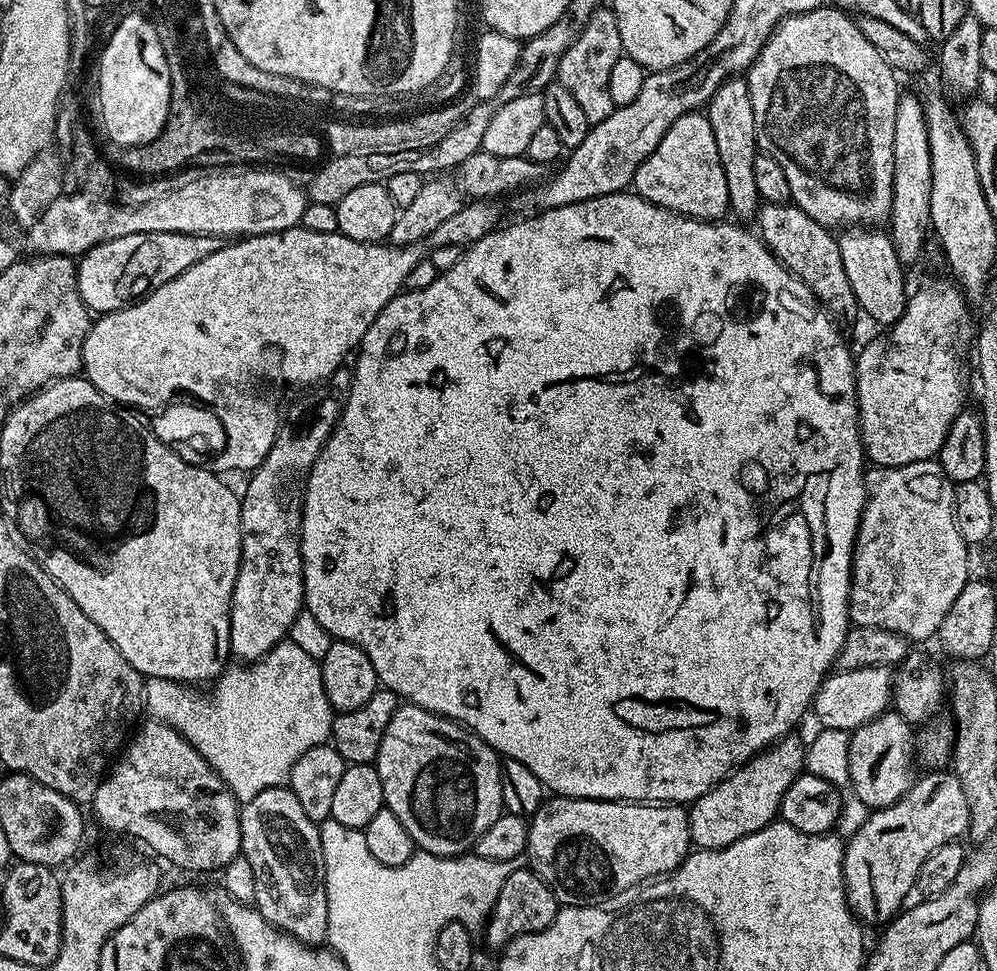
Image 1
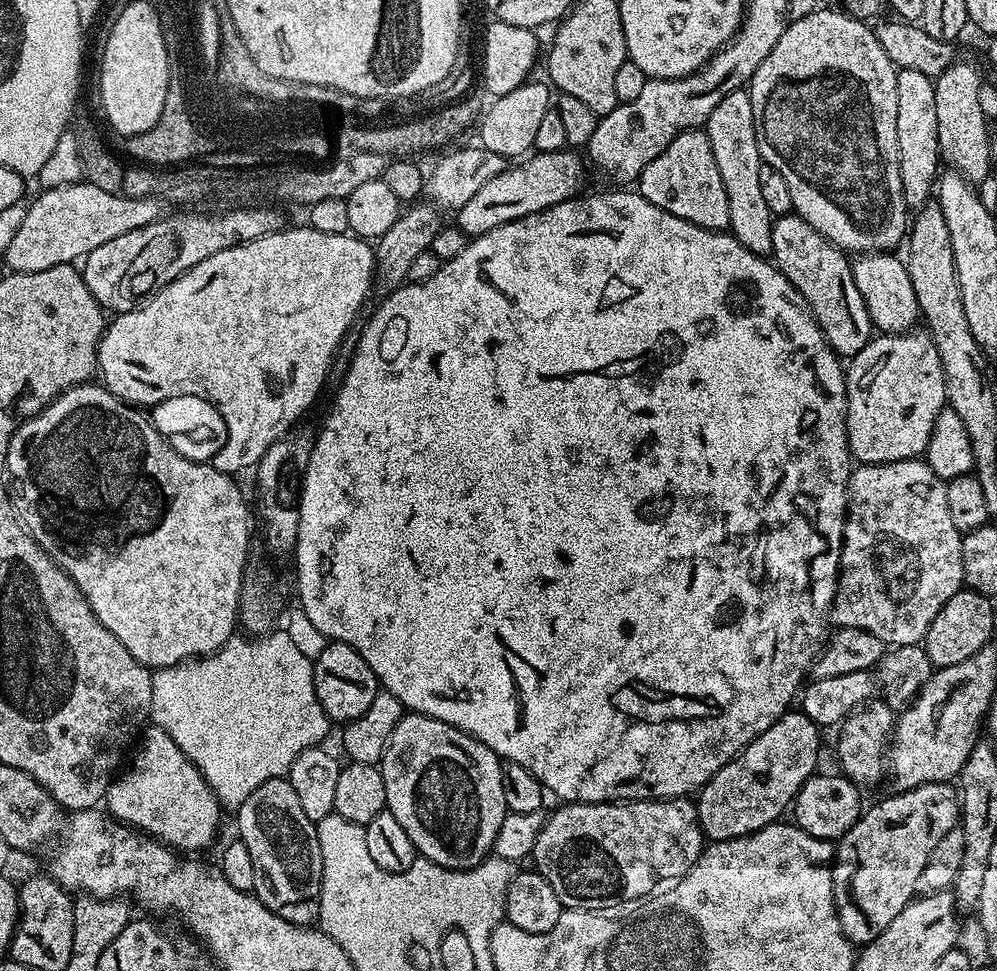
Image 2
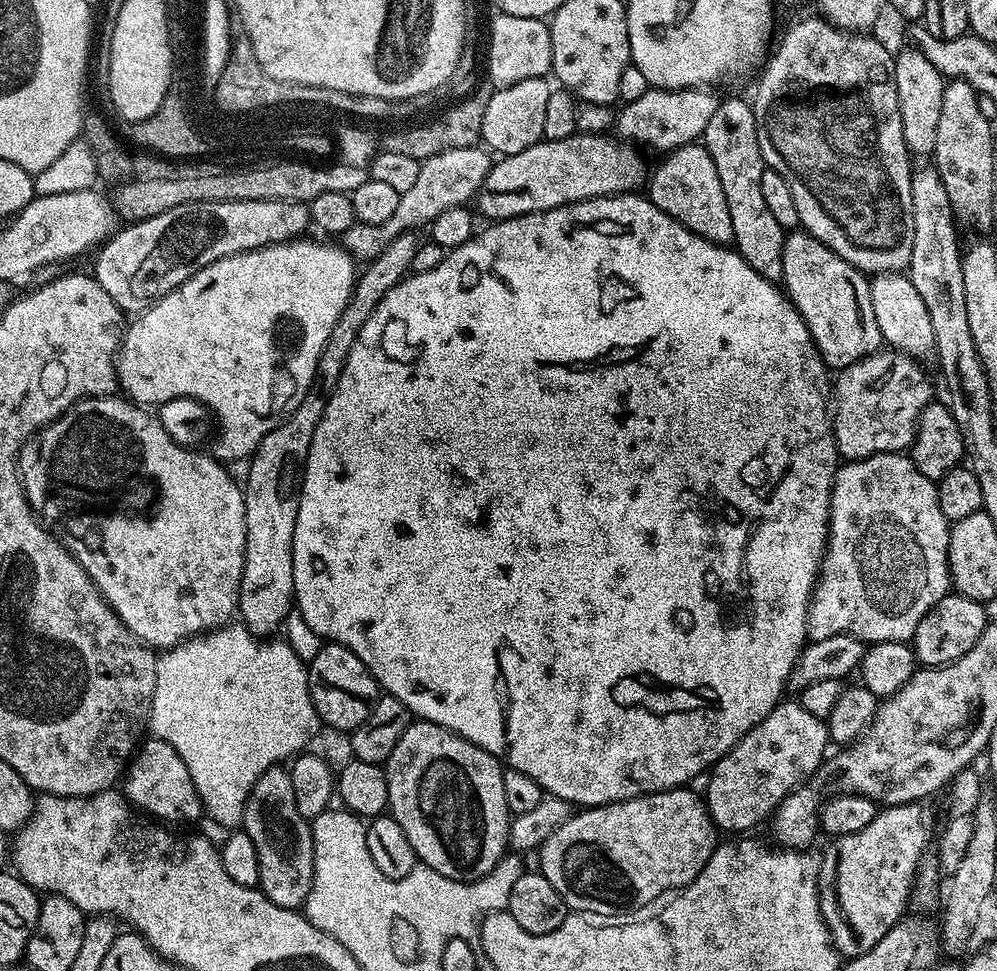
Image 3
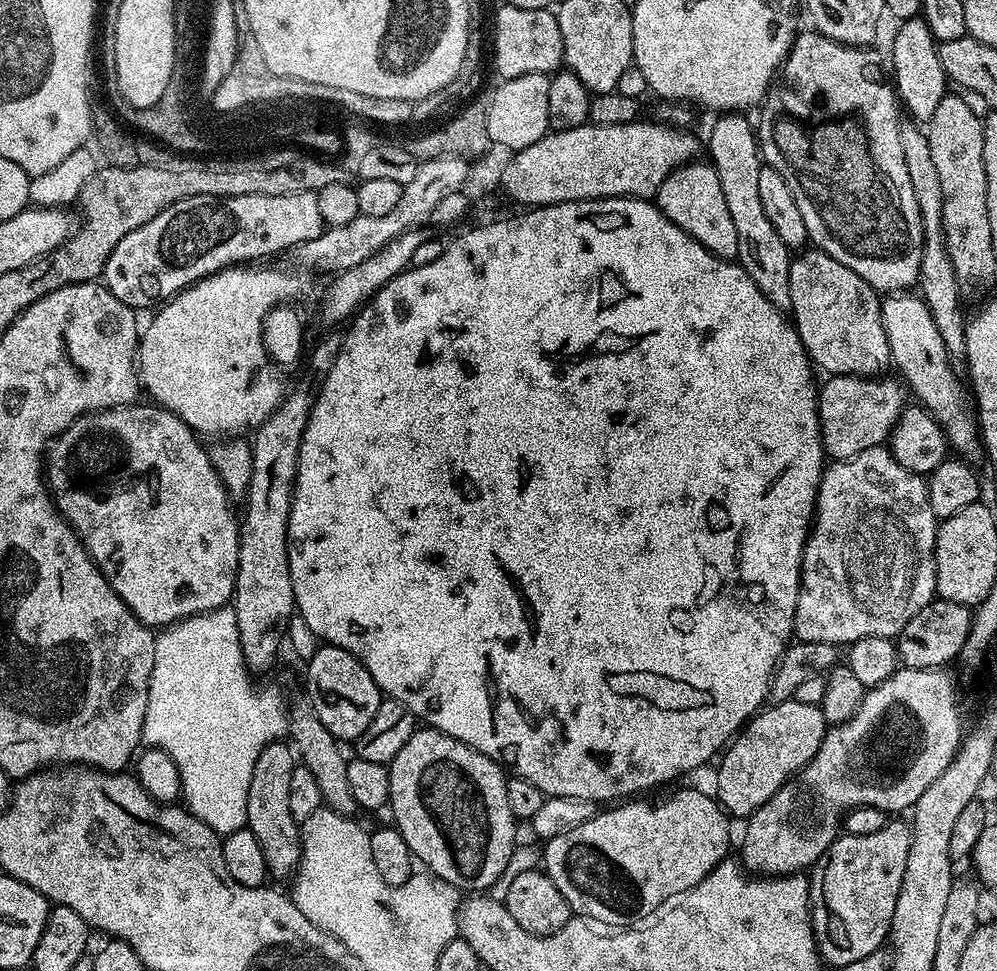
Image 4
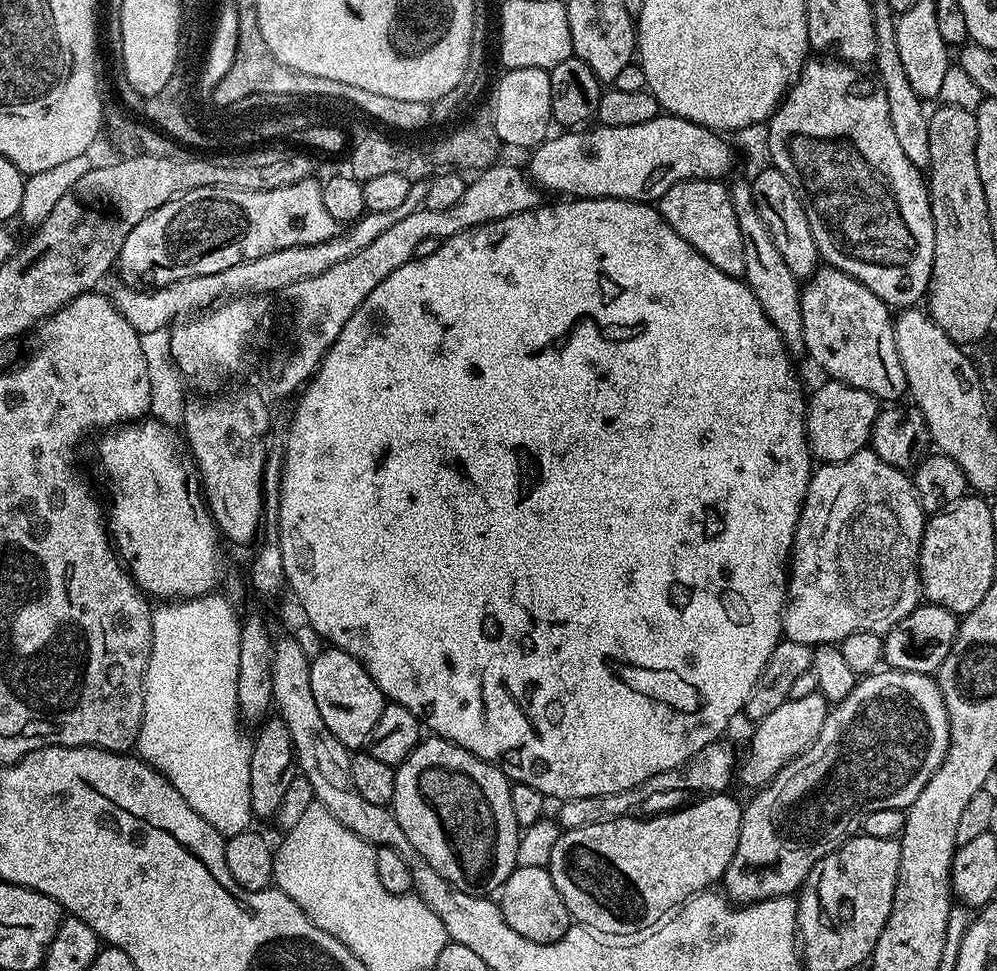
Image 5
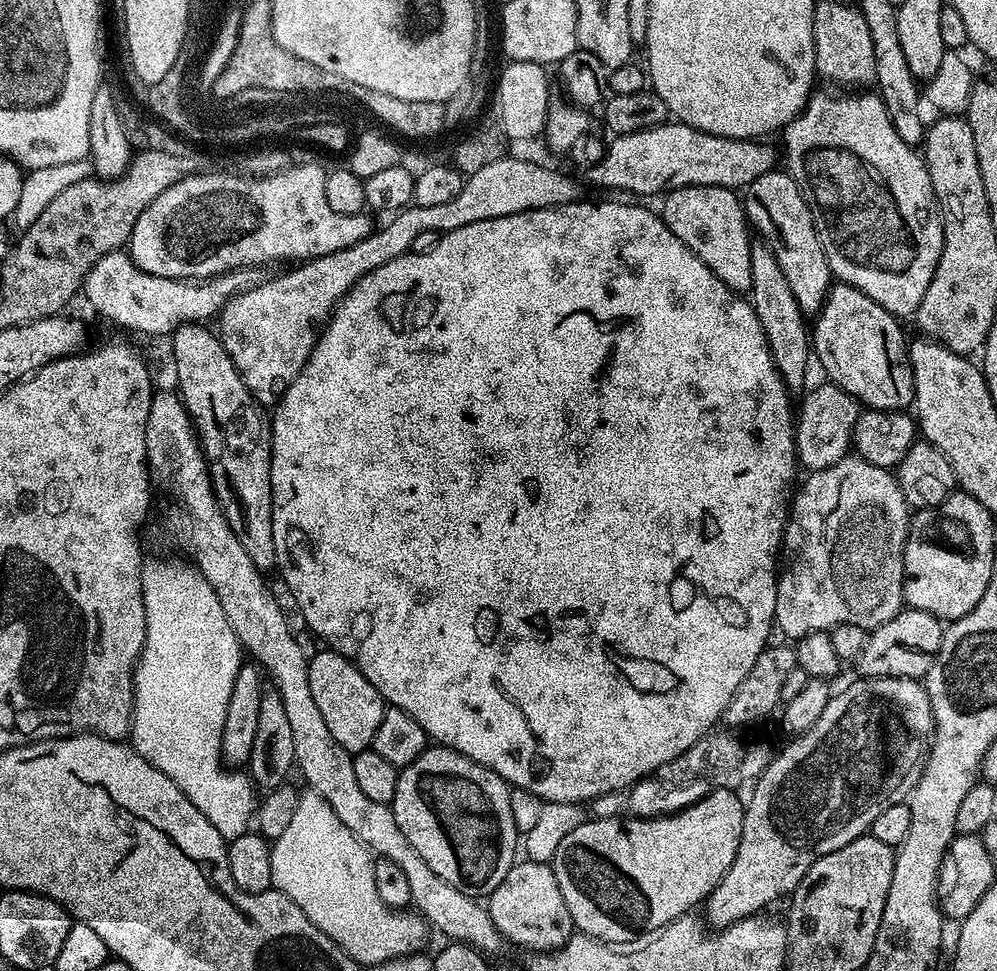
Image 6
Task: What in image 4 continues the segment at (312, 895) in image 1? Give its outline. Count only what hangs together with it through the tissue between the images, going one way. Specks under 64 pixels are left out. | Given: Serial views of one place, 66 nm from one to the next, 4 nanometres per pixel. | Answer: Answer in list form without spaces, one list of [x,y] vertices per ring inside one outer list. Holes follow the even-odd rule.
[[[287,743],[268,744],[262,754],[258,754],[258,762],[254,762],[254,774],[250,778],[250,786],[246,794],[247,827],[258,838],[258,846],[262,846],[262,854],[266,854],[266,866],[269,877],[284,880],[295,877],[300,867],[301,825],[290,814],[290,778],[298,767],[298,757]]]

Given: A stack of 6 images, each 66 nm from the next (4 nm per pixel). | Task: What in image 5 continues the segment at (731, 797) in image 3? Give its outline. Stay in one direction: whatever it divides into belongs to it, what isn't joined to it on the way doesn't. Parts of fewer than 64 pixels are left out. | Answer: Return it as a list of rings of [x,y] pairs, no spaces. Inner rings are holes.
[[[818,690],[811,692],[805,698],[794,700],[789,698],[773,713],[760,720],[755,725],[755,732],[746,754],[746,760],[738,766],[738,778],[748,786],[761,788],[773,779],[796,756],[800,756],[809,748],[818,736],[828,717],[830,705],[828,700]]]

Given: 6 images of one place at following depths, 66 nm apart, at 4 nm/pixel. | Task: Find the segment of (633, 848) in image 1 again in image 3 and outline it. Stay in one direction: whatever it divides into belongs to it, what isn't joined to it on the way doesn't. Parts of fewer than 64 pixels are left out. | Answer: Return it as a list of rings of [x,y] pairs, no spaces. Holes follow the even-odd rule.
[[[688,786],[671,788],[665,792],[651,792],[648,796],[639,796],[633,800],[620,800],[616,804],[598,804],[577,811],[566,822],[562,822],[562,826],[558,826],[558,830],[554,830],[554,834],[550,834],[550,838],[546,838],[546,842],[540,845],[538,849],[538,855],[540,855],[539,871],[543,872],[546,882],[550,882],[550,886],[554,886],[554,890],[558,890],[558,894],[564,899],[565,904],[571,911],[593,912],[605,918],[620,918],[625,914],[635,913],[632,912],[635,908],[646,907],[651,900],[658,899],[663,892],[668,892],[667,894],[675,893],[696,880],[696,875],[700,873],[702,866],[706,866],[710,854],[718,843],[718,837],[716,837],[718,836],[718,829],[713,824],[711,817],[708,816],[705,801],[699,795],[696,797],[691,792],[692,790]]]

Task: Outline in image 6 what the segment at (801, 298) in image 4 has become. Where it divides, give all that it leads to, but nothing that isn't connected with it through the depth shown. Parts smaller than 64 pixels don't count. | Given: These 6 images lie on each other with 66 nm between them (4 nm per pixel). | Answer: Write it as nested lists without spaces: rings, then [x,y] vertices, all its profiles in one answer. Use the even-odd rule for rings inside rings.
[[[836,282],[828,289],[828,297],[820,307],[815,320],[810,328],[814,356],[818,364],[820,360],[825,374],[828,375],[825,377],[831,383],[846,390],[846,394],[860,401],[865,409],[877,408],[883,412],[899,412],[913,407],[916,391],[912,363],[908,357],[909,341],[904,340],[904,332],[900,329],[901,321],[897,317],[890,315],[882,306],[878,306],[874,298],[862,294],[862,290]]]

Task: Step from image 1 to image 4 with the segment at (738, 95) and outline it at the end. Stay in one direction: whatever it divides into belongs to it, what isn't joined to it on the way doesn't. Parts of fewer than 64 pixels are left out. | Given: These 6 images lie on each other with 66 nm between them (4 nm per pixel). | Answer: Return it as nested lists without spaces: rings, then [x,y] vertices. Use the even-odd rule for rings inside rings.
[[[720,114],[715,117],[716,125],[712,128],[708,140],[706,136],[706,152],[709,152],[711,163],[718,174],[718,182],[722,182],[722,194],[726,194],[726,206],[730,209],[730,218],[734,218],[734,227],[738,233],[738,261],[744,273],[758,286],[760,293],[781,310],[792,307],[790,298],[790,266],[793,253],[778,238],[778,230],[774,230],[770,218],[766,218],[766,209],[762,206],[762,198],[758,194],[758,174],[762,167],[762,157],[754,124],[744,114]]]

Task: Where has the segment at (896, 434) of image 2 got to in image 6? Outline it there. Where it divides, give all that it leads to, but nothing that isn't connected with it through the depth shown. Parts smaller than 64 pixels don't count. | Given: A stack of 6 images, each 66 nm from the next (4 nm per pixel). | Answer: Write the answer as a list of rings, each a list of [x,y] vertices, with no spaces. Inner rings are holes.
[[[831,382],[823,383],[817,388],[809,387],[803,393],[804,401],[801,404],[799,401],[798,404],[796,459],[799,467],[808,468],[809,473],[826,470],[826,466],[834,466],[834,462],[849,455],[852,448],[852,428],[858,422],[862,411],[860,401],[846,394],[846,390]]]

